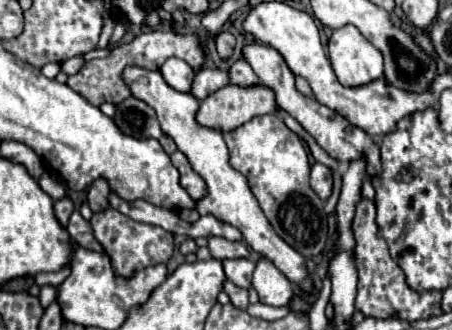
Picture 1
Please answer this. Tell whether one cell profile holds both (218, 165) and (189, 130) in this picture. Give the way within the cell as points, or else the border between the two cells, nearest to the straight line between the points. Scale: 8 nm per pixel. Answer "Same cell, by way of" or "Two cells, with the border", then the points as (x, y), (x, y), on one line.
Same cell, by way of (202, 146)

